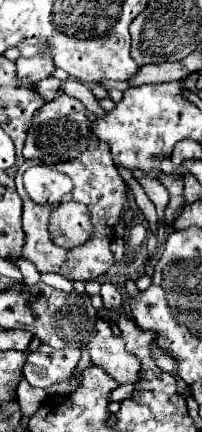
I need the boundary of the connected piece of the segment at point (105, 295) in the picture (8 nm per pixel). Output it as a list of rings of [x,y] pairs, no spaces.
[[[102,283],[100,295],[102,295],[102,301],[104,301],[104,307],[106,309],[112,309],[112,307],[120,307],[122,305],[120,289],[114,283]]]

